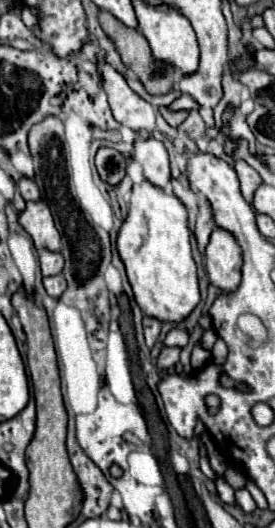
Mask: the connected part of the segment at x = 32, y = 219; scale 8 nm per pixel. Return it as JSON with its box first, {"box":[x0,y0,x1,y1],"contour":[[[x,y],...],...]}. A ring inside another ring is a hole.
{"box":[19,202,61,252],"contour":[[[27,202],[27,208],[19,214],[19,224],[33,238],[37,250],[57,252],[61,248],[61,234],[57,232],[45,202]]]}

